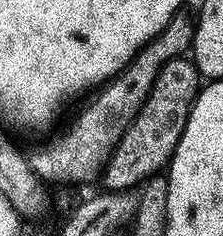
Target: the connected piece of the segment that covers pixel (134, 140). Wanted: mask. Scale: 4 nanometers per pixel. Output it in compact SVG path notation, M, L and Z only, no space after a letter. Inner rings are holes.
M181 56L164 65L162 72L158 72L154 80L154 88L146 104L142 104L132 126L126 128L120 143L104 166L102 181L104 180L105 191L132 190L147 182L149 178L157 177L171 163L188 123L192 105L196 103L196 96L201 89L202 79L191 57Z

